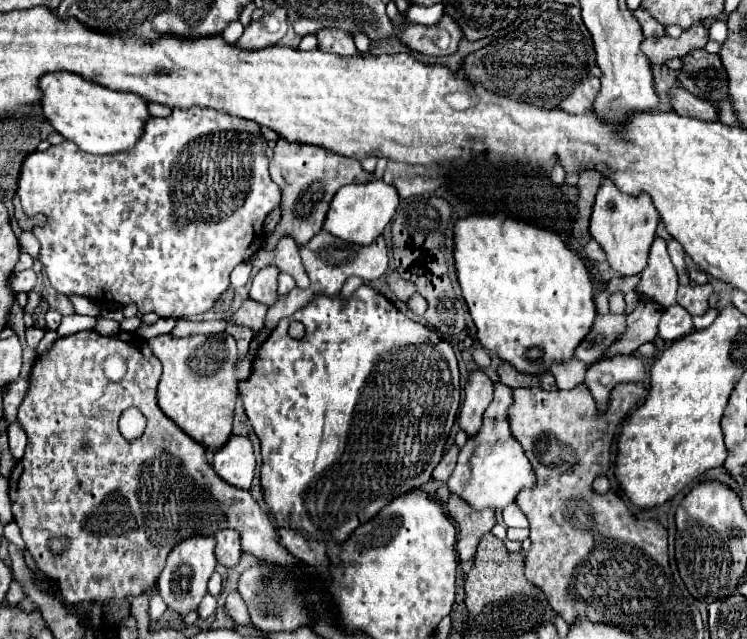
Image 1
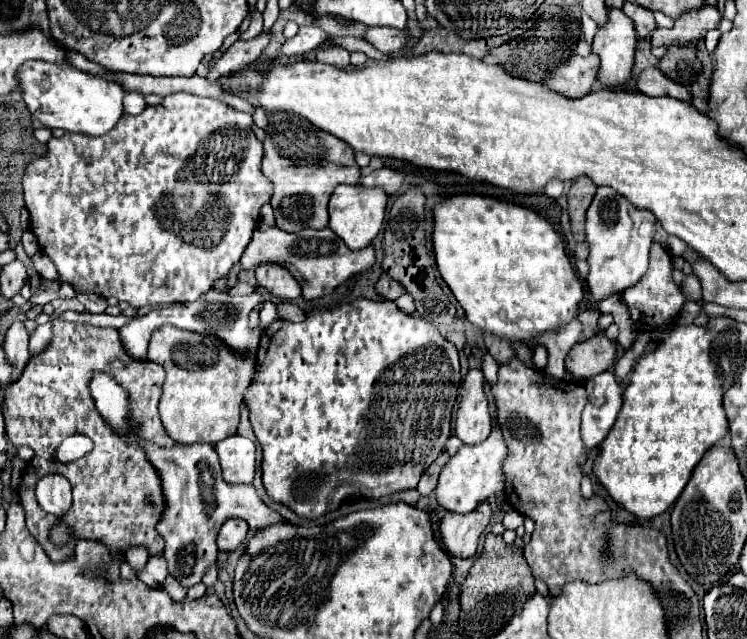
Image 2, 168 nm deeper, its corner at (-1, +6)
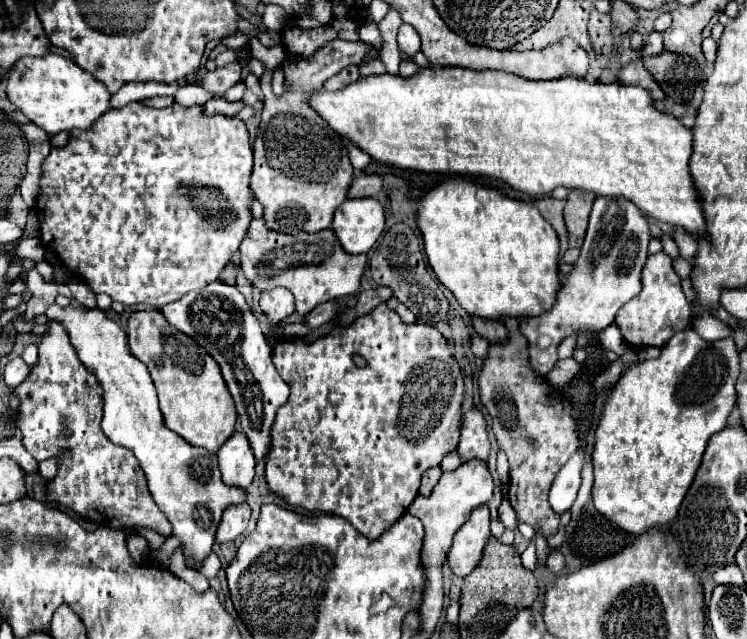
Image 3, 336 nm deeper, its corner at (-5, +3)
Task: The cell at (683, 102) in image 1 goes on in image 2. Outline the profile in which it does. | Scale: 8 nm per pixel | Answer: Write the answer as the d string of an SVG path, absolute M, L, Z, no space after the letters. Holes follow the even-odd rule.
M647 68L637 78L637 88L647 96L671 96L677 100L691 102L689 86L683 86L683 84L677 84L675 80L669 80L659 68Z

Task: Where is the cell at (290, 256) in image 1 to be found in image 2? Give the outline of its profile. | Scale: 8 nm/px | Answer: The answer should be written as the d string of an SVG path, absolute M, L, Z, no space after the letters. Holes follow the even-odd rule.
M261 264L255 268L257 284L269 292L273 292L279 298L295 300L301 296L301 286L297 280L293 280L291 272L285 272L281 264Z

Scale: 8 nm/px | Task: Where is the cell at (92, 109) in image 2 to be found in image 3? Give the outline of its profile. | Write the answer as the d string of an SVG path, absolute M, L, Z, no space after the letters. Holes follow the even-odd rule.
M49 53L45 57L21 57L7 75L7 99L37 127L49 135L89 129L105 111L109 111L109 91L93 79L89 71L77 67L71 59Z

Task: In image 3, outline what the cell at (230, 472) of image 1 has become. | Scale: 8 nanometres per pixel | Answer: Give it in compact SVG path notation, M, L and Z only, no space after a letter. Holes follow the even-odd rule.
M233 433L219 449L219 469L225 485L245 489L255 475L255 457L243 433Z

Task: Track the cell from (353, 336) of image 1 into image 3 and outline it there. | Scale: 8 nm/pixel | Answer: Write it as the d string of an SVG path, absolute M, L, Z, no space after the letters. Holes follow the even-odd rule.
M383 303L383 305L377 305L371 313L355 319L355 323L351 327L337 331L337 335L317 339L315 343L309 343L309 345L299 339L289 339L289 341L277 343L273 349L273 363L279 371L279 375L283 377L283 381L291 387L291 395L289 395L289 401L283 407L279 407L273 429L271 429L273 443L271 443L271 453L269 453L269 459L265 465L269 489L273 493L277 493L279 497L283 497L285 501L289 501L291 505L303 507L305 511L333 513L333 515L345 517L349 523L353 523L353 527L361 535L367 535L367 539L381 537L385 533L385 529L389 529L393 523L397 523L397 519L409 509L409 505L417 497L421 475L429 467L441 465L443 457L453 453L453 449L459 443L459 429L461 429L461 417L463 417L461 403L463 403L463 395L465 395L463 393L463 375L461 375L461 369L459 369L455 357L451 355L451 351L447 347L447 339L429 323L413 323L413 325L401 323L399 315Z

